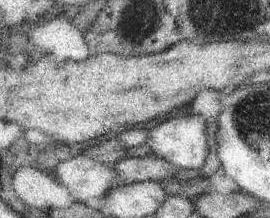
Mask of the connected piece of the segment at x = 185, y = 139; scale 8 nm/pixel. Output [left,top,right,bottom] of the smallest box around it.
[145,114,210,170]

